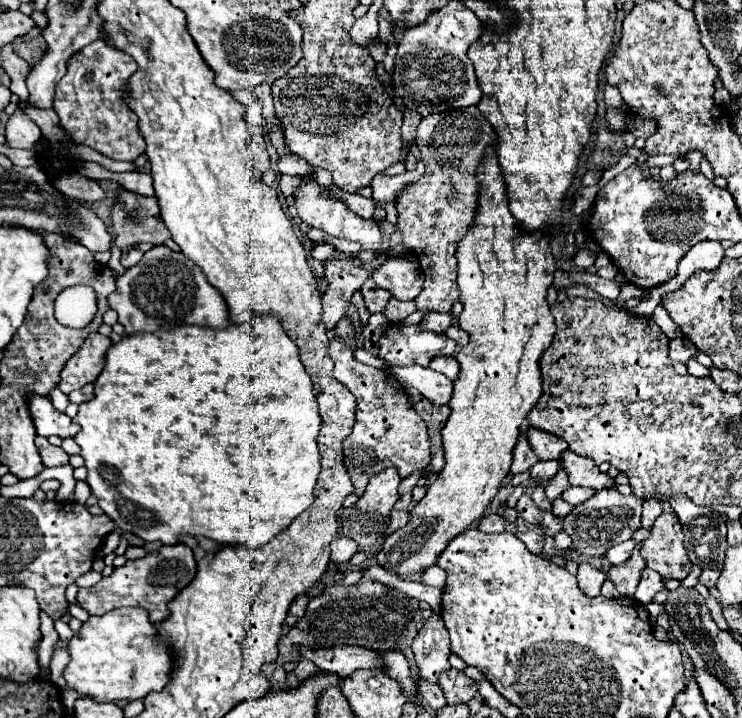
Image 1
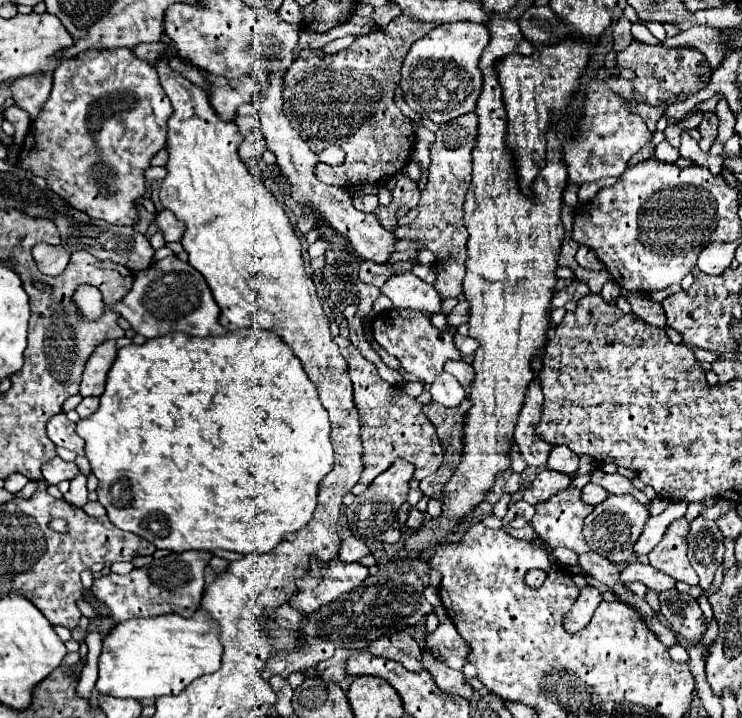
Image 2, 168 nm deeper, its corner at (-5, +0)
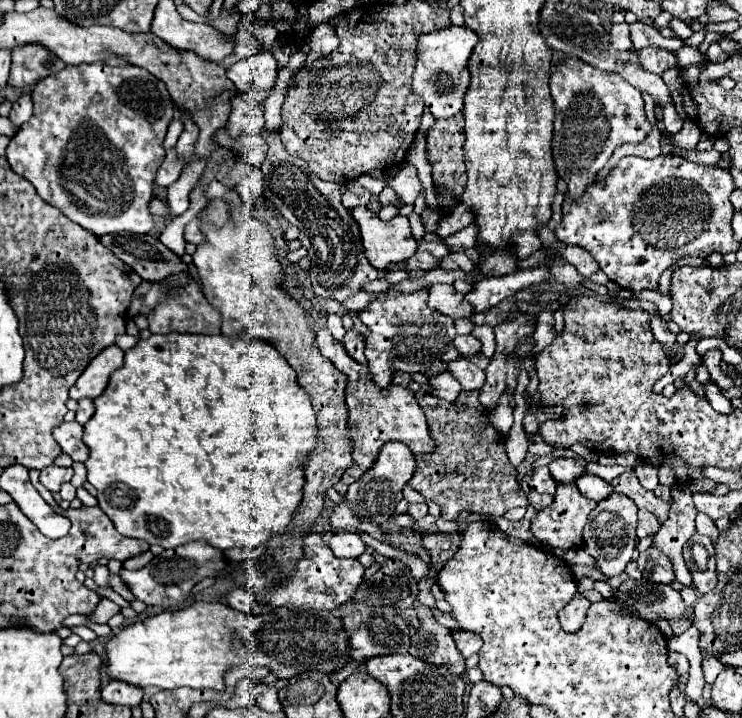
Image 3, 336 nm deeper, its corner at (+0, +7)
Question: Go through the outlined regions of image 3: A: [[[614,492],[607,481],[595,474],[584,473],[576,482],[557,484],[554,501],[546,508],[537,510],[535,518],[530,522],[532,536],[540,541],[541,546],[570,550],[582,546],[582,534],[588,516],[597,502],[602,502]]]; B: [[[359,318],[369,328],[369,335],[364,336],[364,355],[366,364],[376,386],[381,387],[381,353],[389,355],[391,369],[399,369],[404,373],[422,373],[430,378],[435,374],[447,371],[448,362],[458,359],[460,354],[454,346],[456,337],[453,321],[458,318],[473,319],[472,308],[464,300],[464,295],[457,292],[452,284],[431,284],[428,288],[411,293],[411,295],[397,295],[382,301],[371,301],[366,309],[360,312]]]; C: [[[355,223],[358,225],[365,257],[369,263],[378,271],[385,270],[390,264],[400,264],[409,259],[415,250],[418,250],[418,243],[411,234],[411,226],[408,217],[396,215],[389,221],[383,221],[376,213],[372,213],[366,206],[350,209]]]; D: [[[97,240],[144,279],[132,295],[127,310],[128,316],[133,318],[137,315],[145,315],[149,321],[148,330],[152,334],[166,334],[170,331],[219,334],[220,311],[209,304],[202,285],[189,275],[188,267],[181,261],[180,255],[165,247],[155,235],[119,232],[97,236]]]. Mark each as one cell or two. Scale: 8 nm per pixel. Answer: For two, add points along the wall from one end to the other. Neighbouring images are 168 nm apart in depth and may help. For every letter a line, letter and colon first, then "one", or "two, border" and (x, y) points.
A: two, border (576, 482), (578, 490), (596, 502)
B: two, border (428, 288), (425, 302), (431, 308), (446, 314), (453, 320)
C: one
D: two, border (186, 272), (182, 270), (165, 276), (158, 281), (144, 280)

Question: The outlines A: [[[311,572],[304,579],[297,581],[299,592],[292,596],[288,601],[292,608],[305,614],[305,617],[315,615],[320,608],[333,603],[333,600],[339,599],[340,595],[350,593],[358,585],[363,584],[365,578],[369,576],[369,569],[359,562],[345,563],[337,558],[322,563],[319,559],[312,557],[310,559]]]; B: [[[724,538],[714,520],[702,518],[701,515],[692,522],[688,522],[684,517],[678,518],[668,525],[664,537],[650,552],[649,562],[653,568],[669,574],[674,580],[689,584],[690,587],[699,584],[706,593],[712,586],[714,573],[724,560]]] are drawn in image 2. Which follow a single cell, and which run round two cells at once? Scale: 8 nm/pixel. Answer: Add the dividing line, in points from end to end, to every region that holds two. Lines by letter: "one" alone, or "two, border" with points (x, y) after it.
A: one
B: two, border (690, 522), (689, 531), (686, 536), (686, 555), (691, 567), (698, 576), (699, 583)

